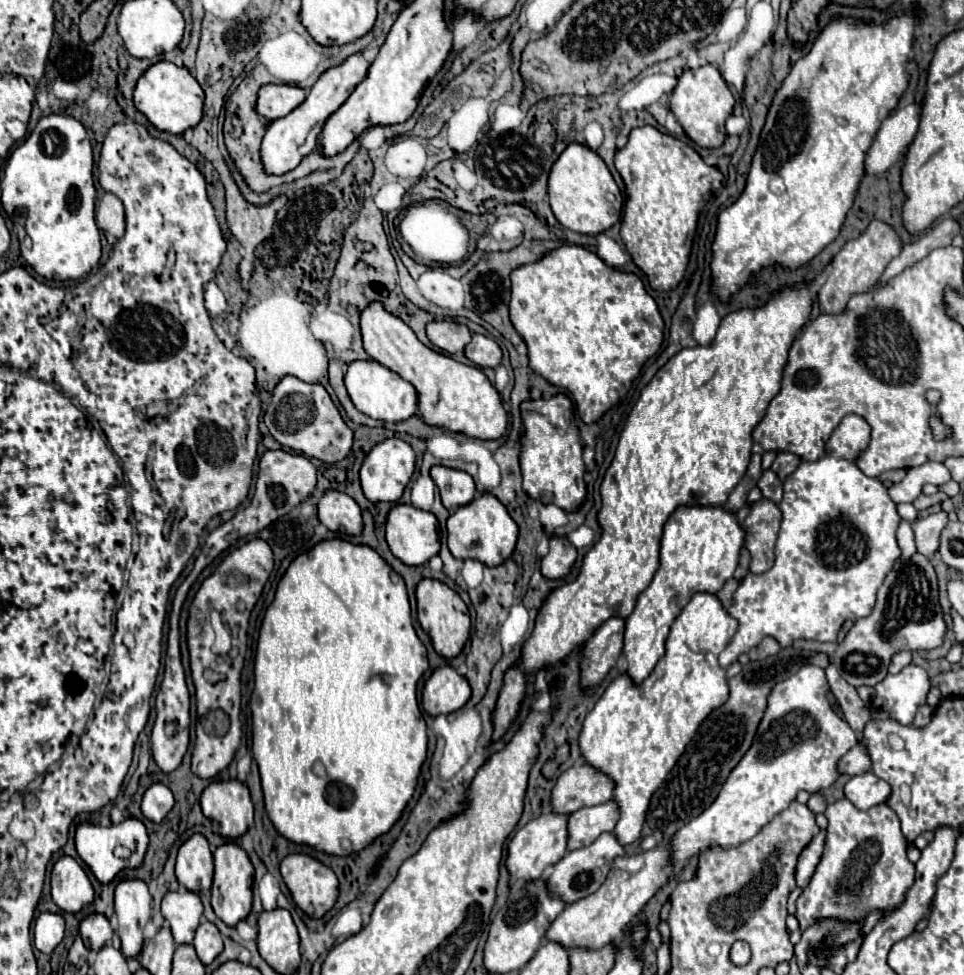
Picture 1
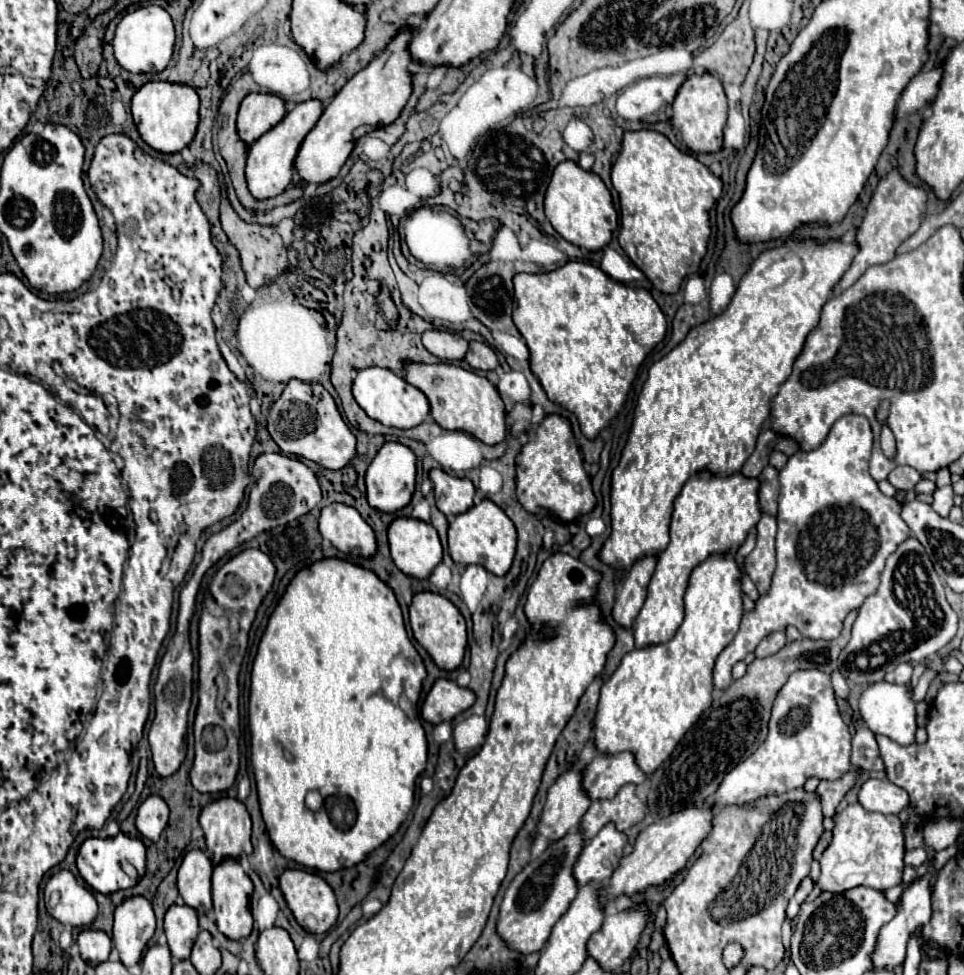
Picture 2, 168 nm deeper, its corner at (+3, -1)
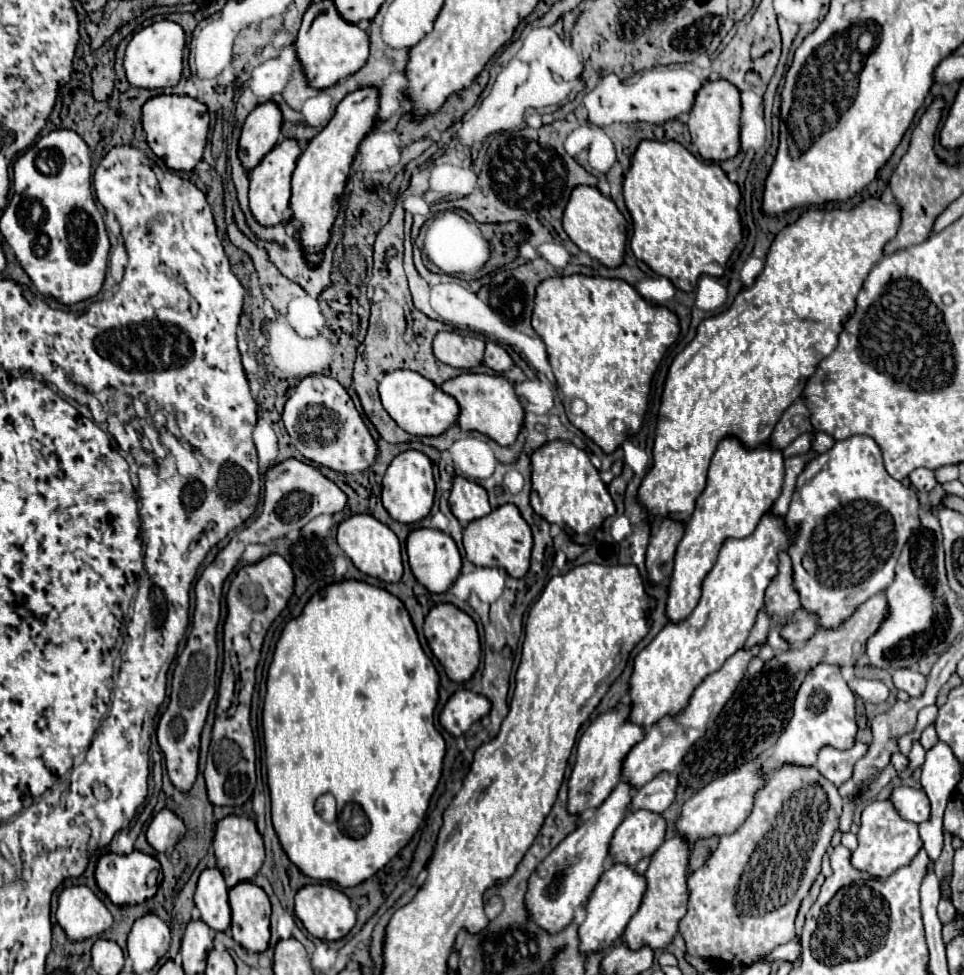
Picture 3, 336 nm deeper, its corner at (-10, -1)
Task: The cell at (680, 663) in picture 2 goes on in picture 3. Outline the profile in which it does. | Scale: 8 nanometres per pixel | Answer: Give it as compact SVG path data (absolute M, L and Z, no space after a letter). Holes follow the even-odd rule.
M767 511L757 529L745 539L727 539L719 551L717 563L703 581L703 593L697 607L679 623L667 623L657 637L635 657L631 675L631 721L643 727L653 725L663 715L679 713L687 705L693 689L727 657L745 645L767 585L777 575L779 553L789 549L791 529L785 517L775 517Z

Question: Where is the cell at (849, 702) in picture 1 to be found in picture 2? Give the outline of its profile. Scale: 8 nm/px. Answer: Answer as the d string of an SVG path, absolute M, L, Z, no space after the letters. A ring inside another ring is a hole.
M834 671L832 675L832 687L834 687L834 693L836 693L836 697L842 697L842 699L846 699L848 697L848 683L846 683L846 679L838 673L838 671Z

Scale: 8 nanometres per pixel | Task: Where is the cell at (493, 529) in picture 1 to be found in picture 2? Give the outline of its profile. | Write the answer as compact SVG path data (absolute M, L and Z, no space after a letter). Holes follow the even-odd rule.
M482 499L478 505L470 507L466 513L456 515L448 527L448 551L454 563L460 565L482 565L486 571L502 577L516 553L516 527L508 515L490 499Z

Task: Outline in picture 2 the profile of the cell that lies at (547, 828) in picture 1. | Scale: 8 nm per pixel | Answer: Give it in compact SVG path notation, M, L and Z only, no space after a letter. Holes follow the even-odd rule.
M574 767L568 769L558 781L548 789L548 799L540 821L534 829L536 837L548 837L550 843L562 839L570 833L590 807L590 799L582 791L582 775Z

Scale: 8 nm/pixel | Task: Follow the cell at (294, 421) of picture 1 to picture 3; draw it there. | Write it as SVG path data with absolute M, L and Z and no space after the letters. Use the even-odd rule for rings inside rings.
M309 375L305 377L289 397L283 423L291 435L297 451L323 467L329 467L337 473L357 473L369 469L377 459L377 443L373 441L363 417L355 409L353 399L347 389L327 375Z

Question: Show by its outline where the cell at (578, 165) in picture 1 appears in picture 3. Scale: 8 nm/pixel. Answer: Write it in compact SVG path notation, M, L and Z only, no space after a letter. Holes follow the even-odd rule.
M587 185L573 189L563 215L563 229L581 251L597 259L601 265L615 269L623 263L625 241L627 241L627 221L619 213L617 205L611 199L603 197L599 189L587 187Z

